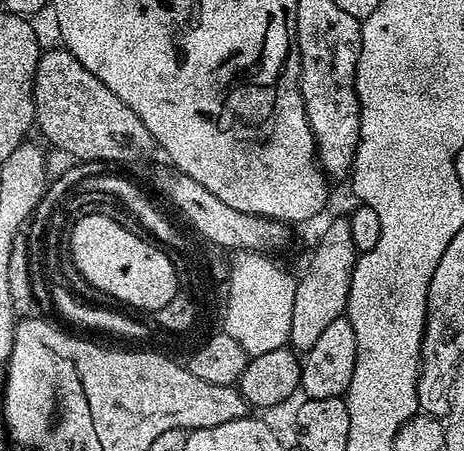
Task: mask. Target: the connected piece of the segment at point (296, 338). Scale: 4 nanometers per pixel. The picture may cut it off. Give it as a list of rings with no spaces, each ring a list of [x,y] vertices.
[[[332,220],[324,228],[304,273],[299,273],[294,290],[294,311],[290,318],[288,344],[303,354],[314,346],[314,341],[326,331],[326,326],[345,315],[350,294],[350,278],[354,274],[358,253],[350,234],[350,220]]]

